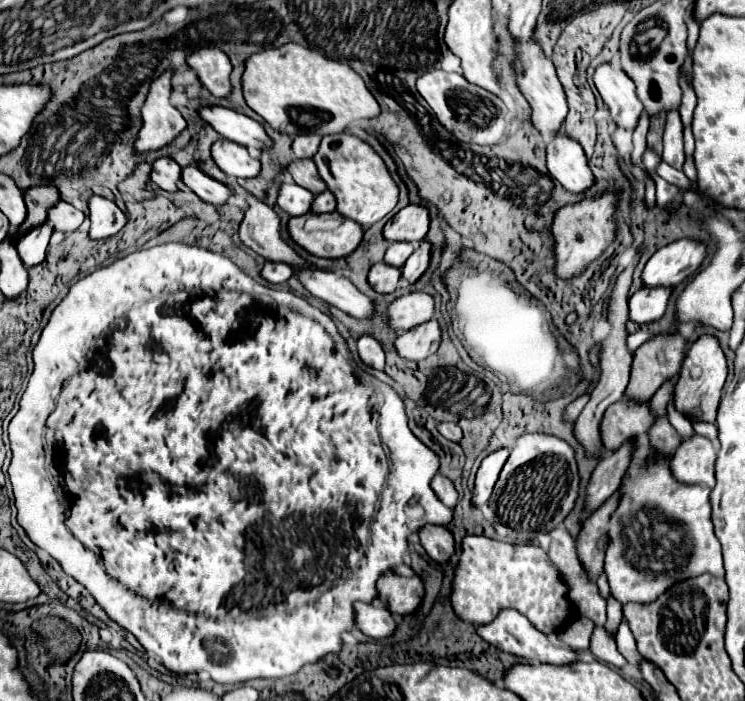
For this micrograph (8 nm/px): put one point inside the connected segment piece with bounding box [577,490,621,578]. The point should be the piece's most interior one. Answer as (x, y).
(592, 542)

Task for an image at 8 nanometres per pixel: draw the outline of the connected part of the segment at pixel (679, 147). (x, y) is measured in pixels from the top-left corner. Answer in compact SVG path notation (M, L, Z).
M679 108L667 112L665 118L665 132L663 132L663 162L671 164L673 168L681 168L685 160L683 152L683 124L679 116Z

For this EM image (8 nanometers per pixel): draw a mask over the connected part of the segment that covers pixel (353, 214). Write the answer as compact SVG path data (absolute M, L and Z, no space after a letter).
M347 132L325 136L313 160L327 188L337 198L337 212L361 224L365 230L371 228L381 218L385 218L397 206L399 186L391 178L383 158L367 142L359 140L357 136L351 136Z

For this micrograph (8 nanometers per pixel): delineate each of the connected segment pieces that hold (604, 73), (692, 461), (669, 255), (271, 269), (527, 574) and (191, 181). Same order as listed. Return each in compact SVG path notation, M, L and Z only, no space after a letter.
M605 62L597 66L593 74L593 82L603 102L611 110L615 124L623 128L635 128L643 112L643 104L637 98L633 80L619 66L611 66L611 62Z
M695 434L681 442L681 446L677 448L677 452L669 462L669 468L677 482L713 488L715 458L717 452L713 444L707 438Z
M677 240L659 248L641 274L645 288L673 288L699 268L705 246L693 240Z
M265 262L261 268L261 276L269 284L285 284L293 274L295 274L293 268L289 264L281 264L281 262Z
M465 536L461 562L455 570L451 604L461 620L475 626L491 624L505 608L527 616L545 634L559 632L573 618L569 586L561 570L549 560L547 550L531 544L509 544L487 536Z
M191 164L181 172L181 180L185 186L189 186L203 202L209 202L213 206L221 206L227 202L227 198L231 196L229 186L225 186L223 182L207 176L199 166Z

